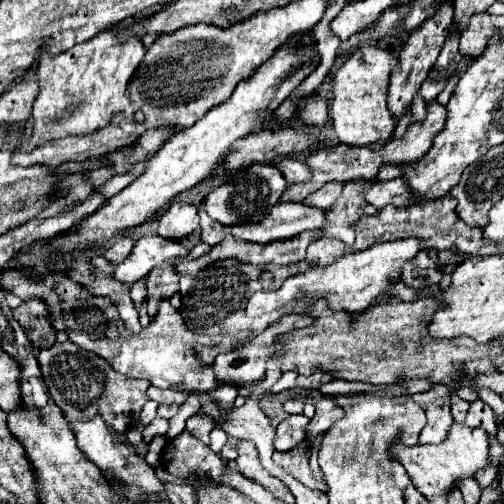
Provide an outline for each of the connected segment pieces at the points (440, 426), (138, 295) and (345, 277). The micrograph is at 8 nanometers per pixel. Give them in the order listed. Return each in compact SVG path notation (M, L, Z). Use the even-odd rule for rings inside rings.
M433 386L427 392L410 395L409 398L415 400L427 414L427 424L419 434L421 444L439 444L445 440L449 434L449 428L453 424L451 418L451 408L449 408L449 396L451 396L449 386Z
M140 280L131 285L130 296L135 304L137 311L143 301L147 298L147 283L145 280Z
M407 238L407 240L375 244L369 250L343 256L329 266L313 266L307 272L287 278L279 290L255 292L247 302L247 316L261 316L271 310L281 310L285 314L305 314L307 308L317 300L325 300L333 310L365 312L379 294L391 288L391 284L387 282L389 272L399 270L405 262L413 260L419 250L421 242L415 238ZM337 286L341 286L341 290L337 290Z

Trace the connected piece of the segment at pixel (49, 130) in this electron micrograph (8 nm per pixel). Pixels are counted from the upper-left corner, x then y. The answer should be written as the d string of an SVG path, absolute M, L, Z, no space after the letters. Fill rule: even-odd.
M123 24L103 30L97 38L77 44L59 56L51 56L45 50L41 52L35 74L39 94L33 106L33 134L29 138L31 148L39 148L45 142L65 138L69 134L93 134L99 126L107 126L113 114L129 108L129 102L125 102L125 90L145 56L145 48L139 38L119 42L117 34L121 28ZM69 106L75 106L75 112L67 112Z

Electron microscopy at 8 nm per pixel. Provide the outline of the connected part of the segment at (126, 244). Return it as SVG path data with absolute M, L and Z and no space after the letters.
M123 238L123 244L121 244L121 242L115 242L103 256L105 256L109 262L119 264L119 262L123 262L123 260L131 254L133 246L135 246L135 244L133 244L131 238Z

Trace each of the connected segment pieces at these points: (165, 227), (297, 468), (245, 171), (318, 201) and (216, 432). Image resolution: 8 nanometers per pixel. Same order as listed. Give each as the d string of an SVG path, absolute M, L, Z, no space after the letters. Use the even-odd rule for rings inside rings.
M173 202L165 214L159 218L157 234L171 240L181 240L191 236L199 228L199 214L193 204Z
M307 442L297 444L289 452L277 452L275 450L273 452L273 462L277 466L281 466L287 474L293 474L293 478L297 478L303 486L309 486L311 490L325 492L325 482L315 480L311 468L309 468L309 446L307 446Z
M251 164L251 166L241 168L239 172L231 174L225 184L215 188L205 200L205 210L213 220L227 224L227 226L259 222L279 202L285 188L287 188L287 182L285 182L285 178L277 166L273 166L273 164Z
M329 182L321 189L311 193L301 203L307 206L315 206L322 209L329 208L337 201L344 186L344 182Z
M215 426L210 432L210 448L219 453L228 441L228 435L220 426Z

